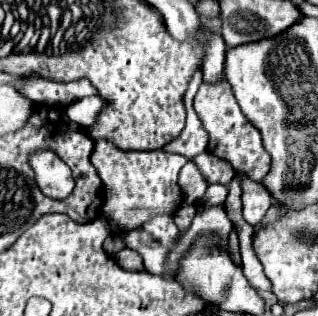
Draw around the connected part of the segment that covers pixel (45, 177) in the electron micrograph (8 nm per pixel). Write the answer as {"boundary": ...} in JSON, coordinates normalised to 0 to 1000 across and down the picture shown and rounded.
{"boundary":[[[119,472],[88,497],[88,522],[113,554],[113,579],[126,604],[164,630],[201,630],[226,611],[233,566],[220,528],[164,478]]]}

